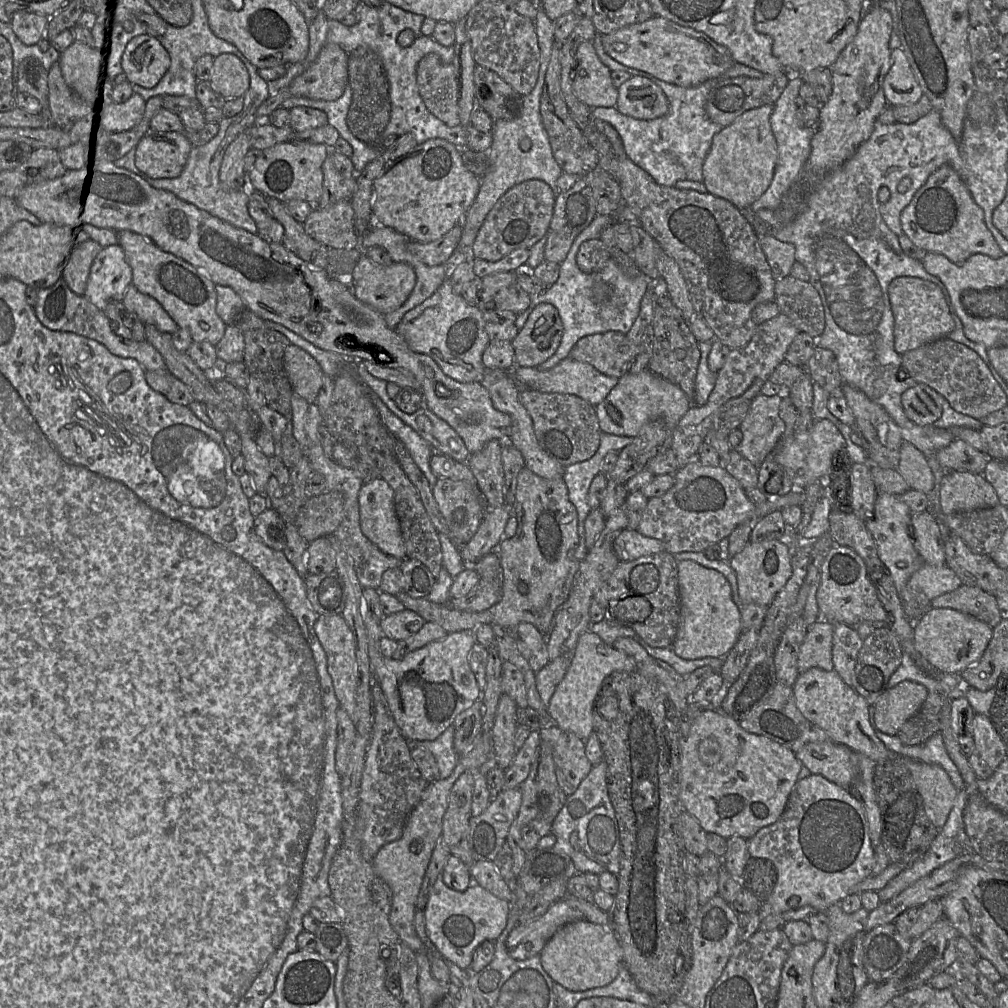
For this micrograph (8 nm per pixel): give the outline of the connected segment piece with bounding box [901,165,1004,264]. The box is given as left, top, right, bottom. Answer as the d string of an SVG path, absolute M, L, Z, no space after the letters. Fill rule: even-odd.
M943 165L930 175L901 214L903 232L926 252L942 254L956 264L974 254L998 259L1004 255L985 224L983 209L974 201L961 176L950 165Z

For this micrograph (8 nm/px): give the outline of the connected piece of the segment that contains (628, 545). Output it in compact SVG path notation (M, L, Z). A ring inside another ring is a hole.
M625 528L613 541L613 550L619 562L633 561L642 556L664 551L661 541L642 535L638 530Z

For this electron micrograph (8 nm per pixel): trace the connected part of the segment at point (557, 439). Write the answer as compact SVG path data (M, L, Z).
M523 389L519 399L532 419L541 448L564 468L588 460L596 453L602 431L595 407L587 401L576 395L543 393L531 389Z

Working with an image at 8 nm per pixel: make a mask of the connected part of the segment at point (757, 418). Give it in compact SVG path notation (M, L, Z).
M758 394L738 428L742 439L733 449L757 467L774 450L785 431L784 421L779 416L782 397L783 394Z

